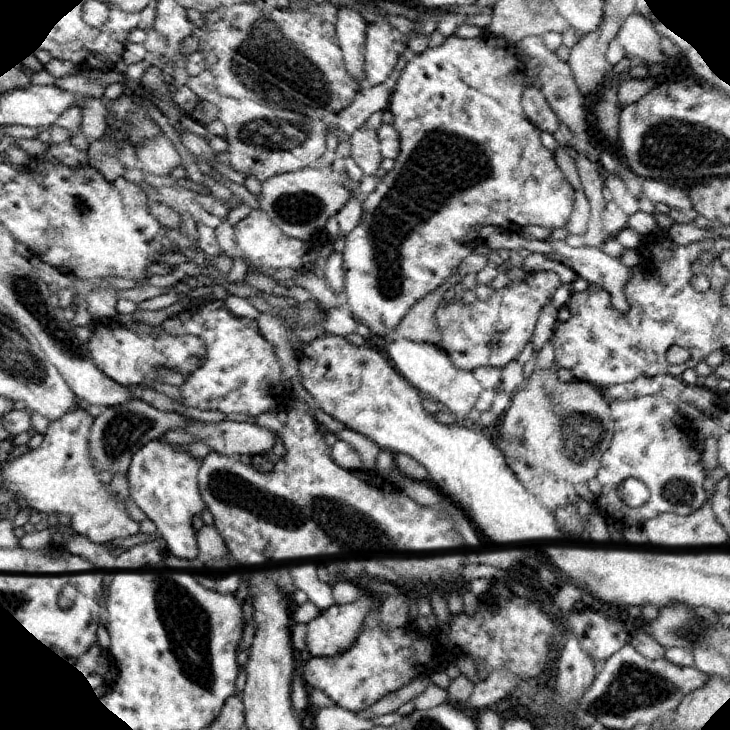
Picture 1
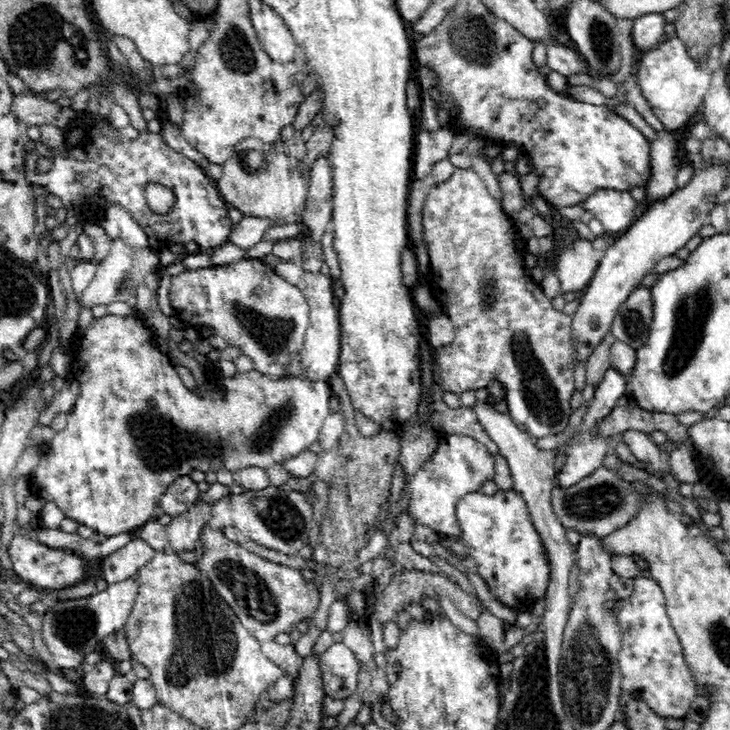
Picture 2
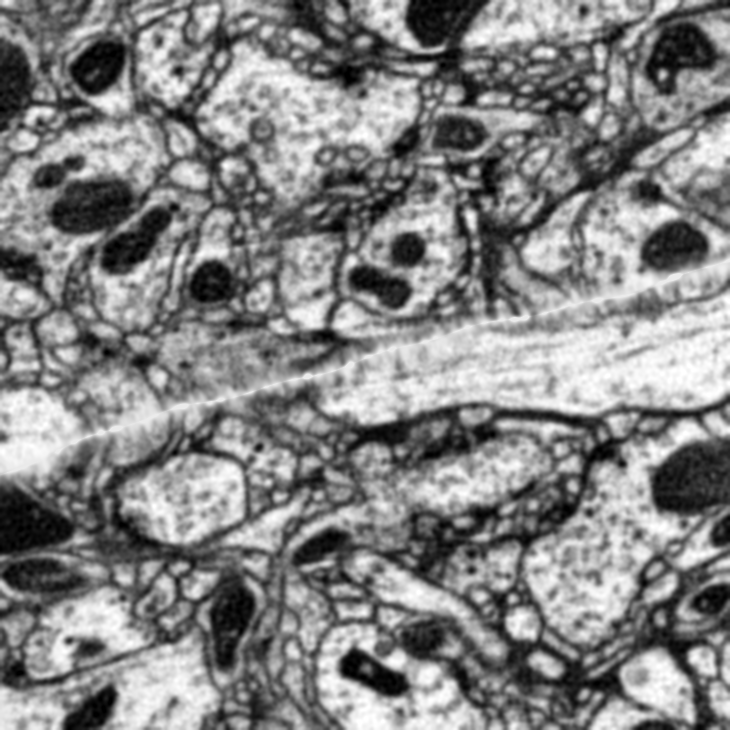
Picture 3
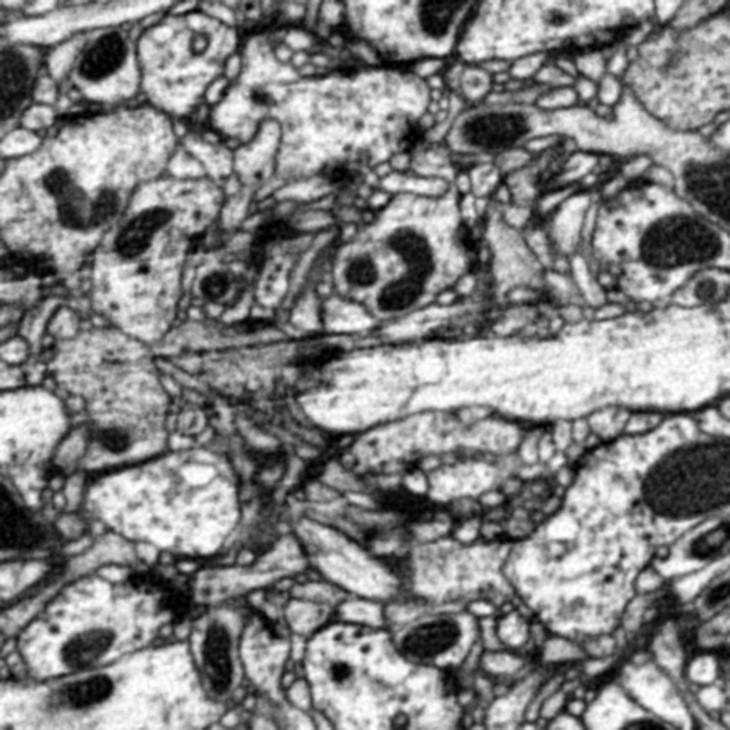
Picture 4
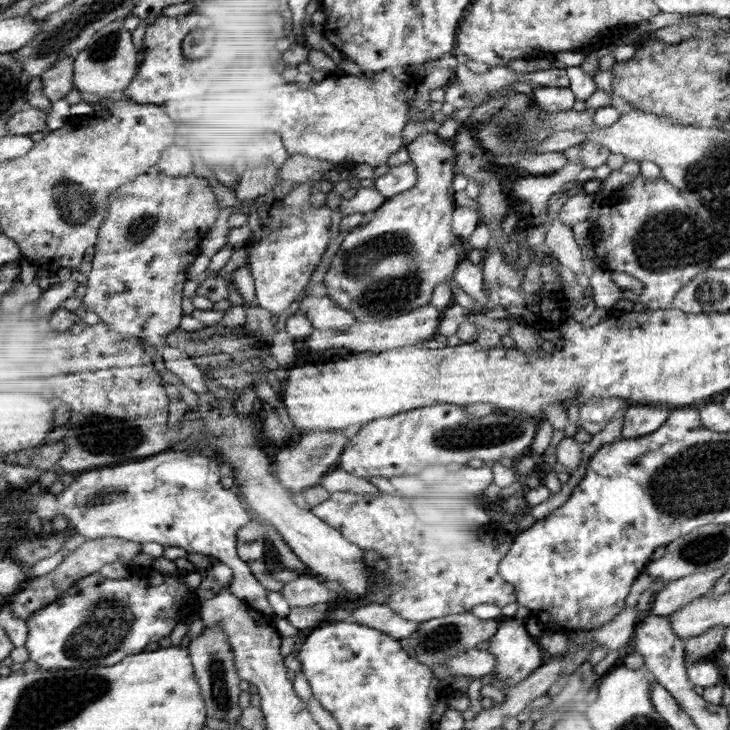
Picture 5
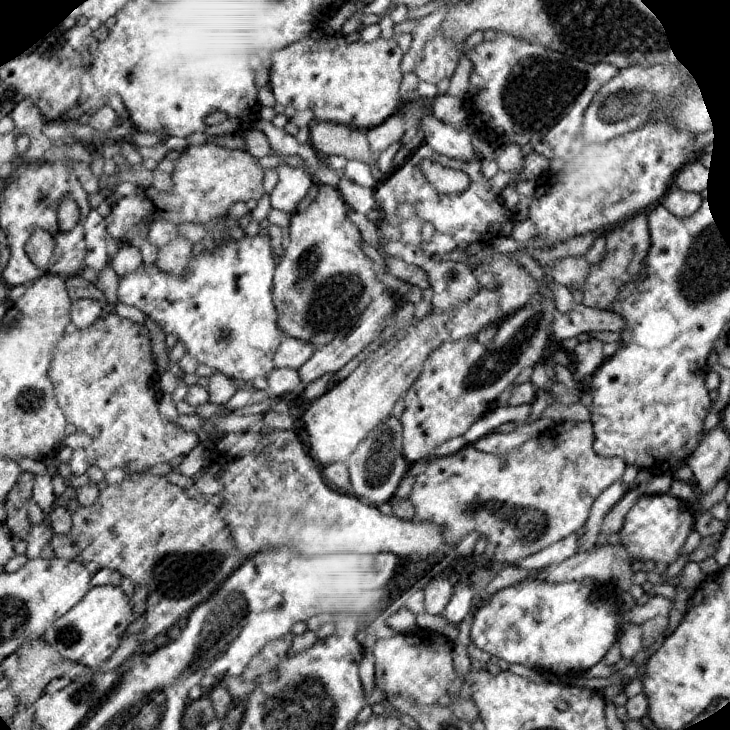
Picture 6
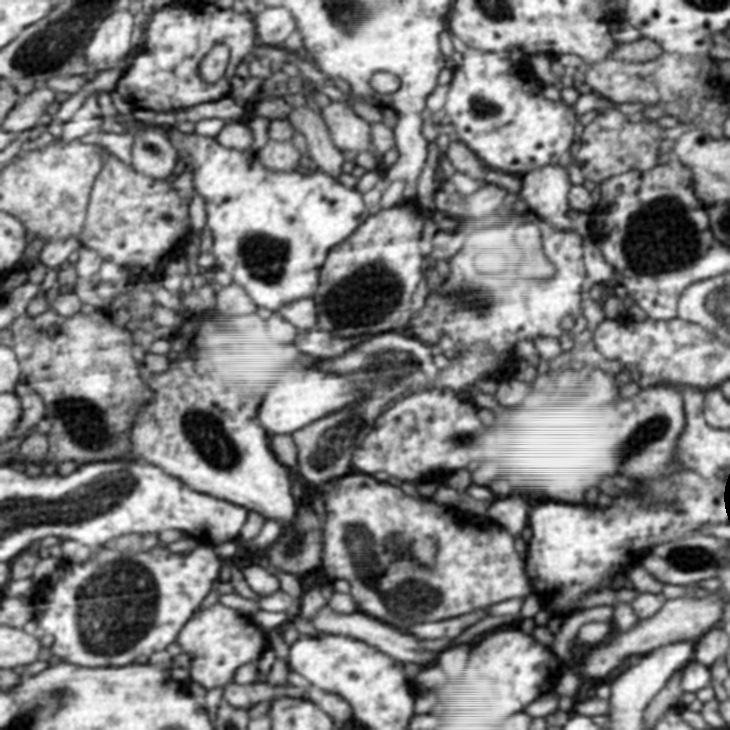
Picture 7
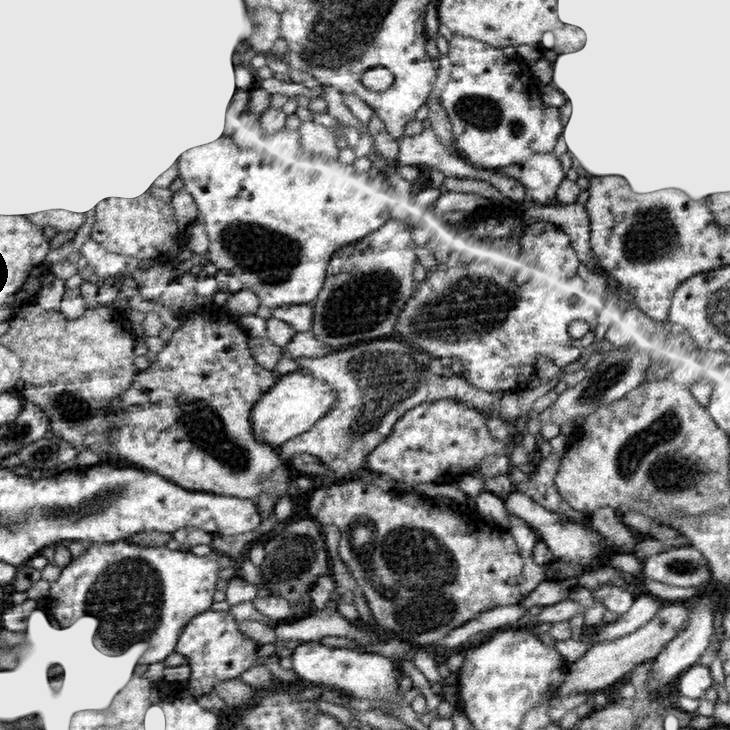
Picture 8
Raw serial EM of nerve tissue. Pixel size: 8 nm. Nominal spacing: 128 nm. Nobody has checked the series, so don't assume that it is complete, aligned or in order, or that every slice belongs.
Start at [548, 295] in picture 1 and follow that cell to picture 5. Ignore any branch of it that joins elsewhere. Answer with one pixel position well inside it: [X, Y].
[386, 270]

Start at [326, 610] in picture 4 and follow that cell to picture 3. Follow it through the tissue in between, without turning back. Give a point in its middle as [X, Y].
[314, 610]

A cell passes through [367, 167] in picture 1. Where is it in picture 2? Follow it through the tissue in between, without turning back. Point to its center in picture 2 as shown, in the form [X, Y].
[183, 532]

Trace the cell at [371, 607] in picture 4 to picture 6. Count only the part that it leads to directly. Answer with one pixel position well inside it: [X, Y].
[560, 552]

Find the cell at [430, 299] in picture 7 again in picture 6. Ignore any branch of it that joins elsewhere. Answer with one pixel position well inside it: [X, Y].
[477, 214]

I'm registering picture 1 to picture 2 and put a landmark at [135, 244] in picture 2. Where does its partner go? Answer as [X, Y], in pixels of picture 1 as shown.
[608, 279]

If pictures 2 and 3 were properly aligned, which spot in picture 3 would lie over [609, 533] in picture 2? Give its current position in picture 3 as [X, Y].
[199, 603]

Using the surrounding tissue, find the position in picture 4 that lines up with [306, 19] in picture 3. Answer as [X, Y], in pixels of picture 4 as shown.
[313, 17]

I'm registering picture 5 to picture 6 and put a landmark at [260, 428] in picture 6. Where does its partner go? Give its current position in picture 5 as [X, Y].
[243, 357]

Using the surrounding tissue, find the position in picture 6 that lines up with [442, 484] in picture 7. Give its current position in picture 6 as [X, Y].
[496, 418]

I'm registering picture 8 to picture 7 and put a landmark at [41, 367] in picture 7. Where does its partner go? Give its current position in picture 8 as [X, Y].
[47, 371]

